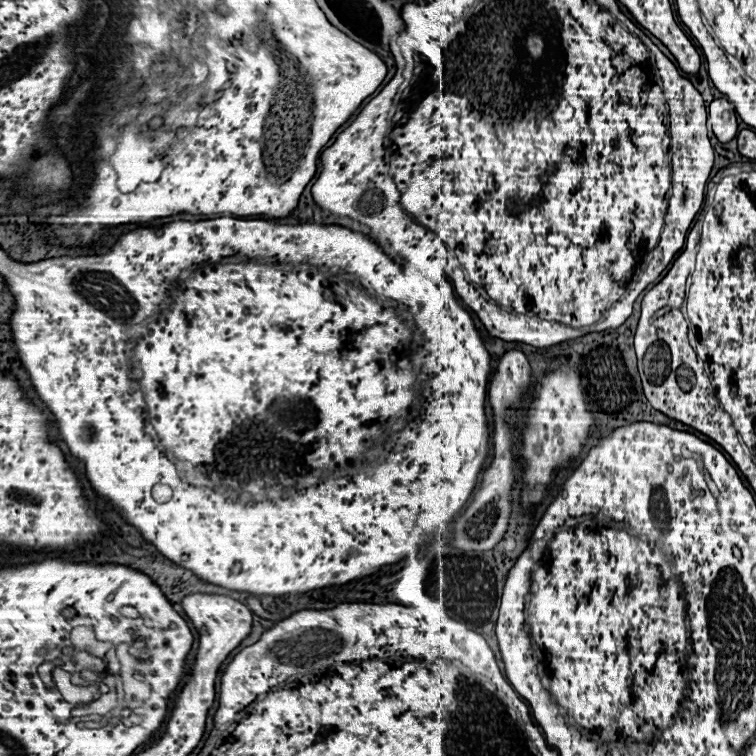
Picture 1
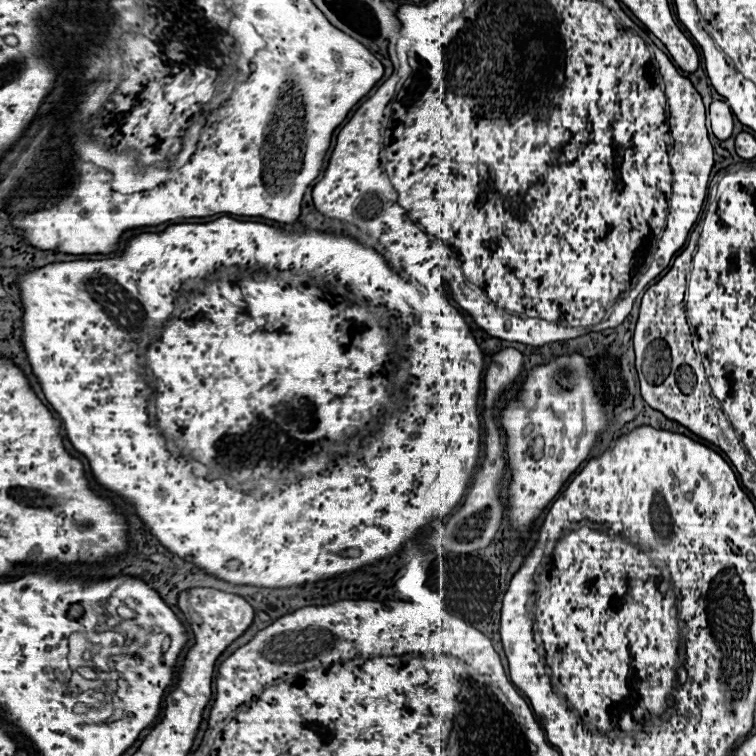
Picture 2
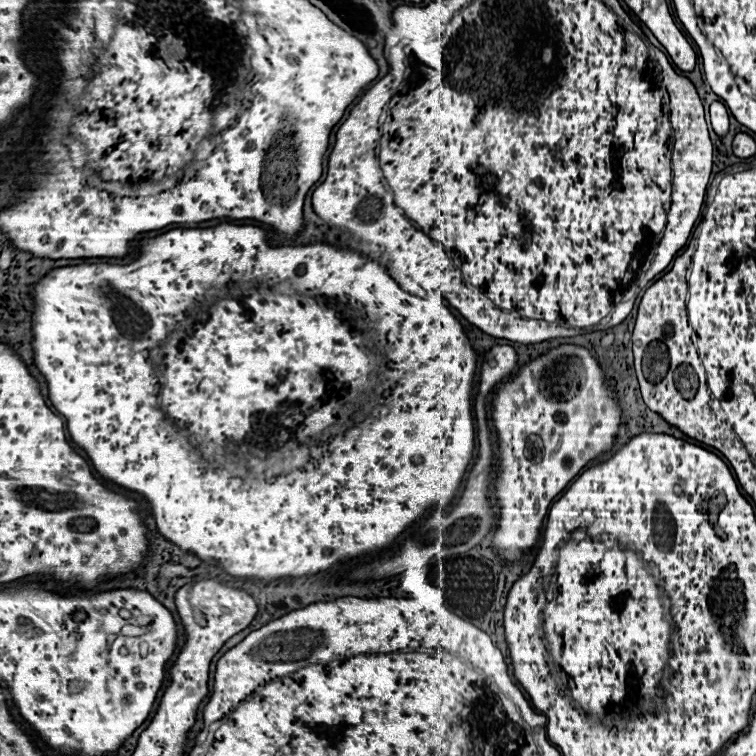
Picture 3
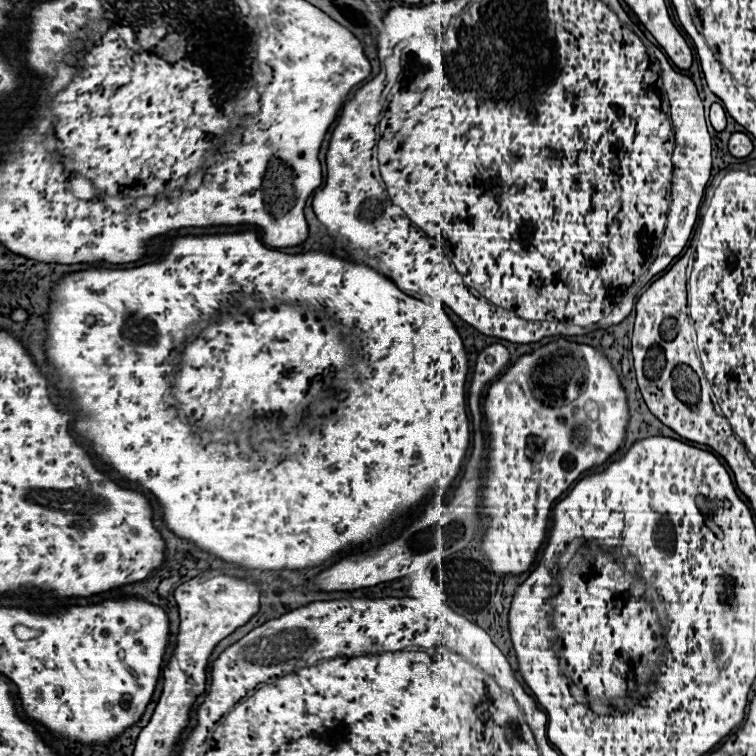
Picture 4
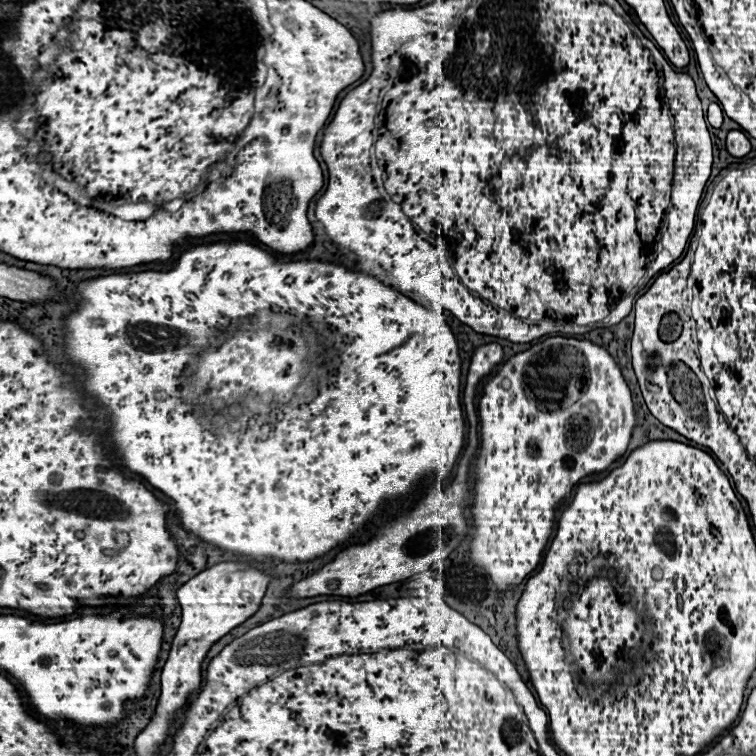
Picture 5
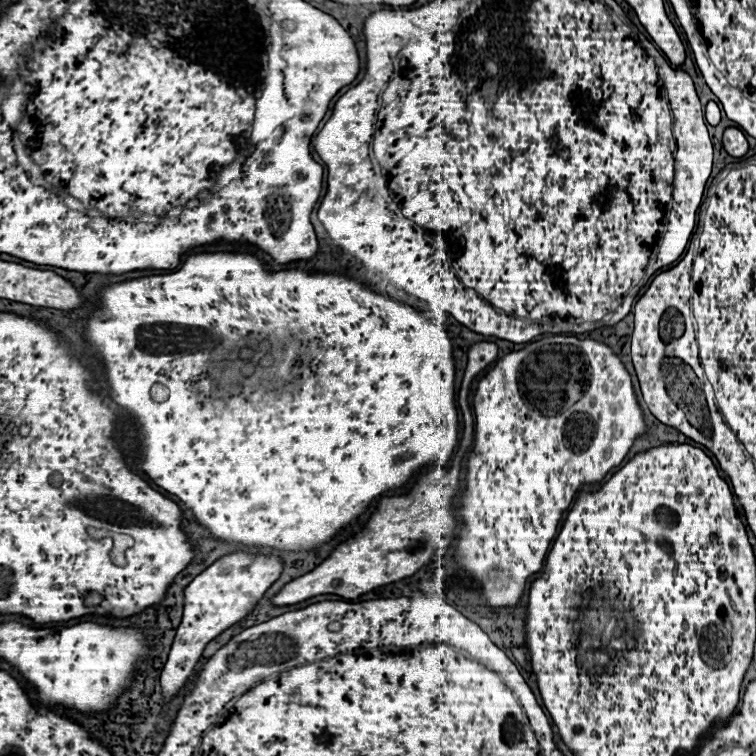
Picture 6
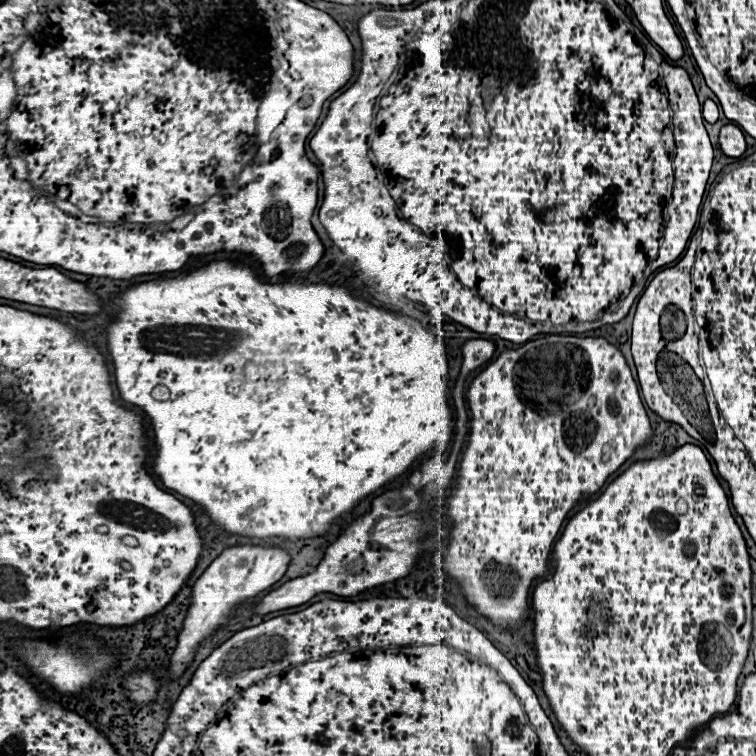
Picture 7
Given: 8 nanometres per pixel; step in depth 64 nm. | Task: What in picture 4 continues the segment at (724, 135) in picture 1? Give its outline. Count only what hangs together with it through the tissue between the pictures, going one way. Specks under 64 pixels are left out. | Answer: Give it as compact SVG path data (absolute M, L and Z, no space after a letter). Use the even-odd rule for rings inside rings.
M712 104L712 108L710 108L710 122L712 122L716 132L722 132L726 128L726 112L724 112L724 108L720 104Z

